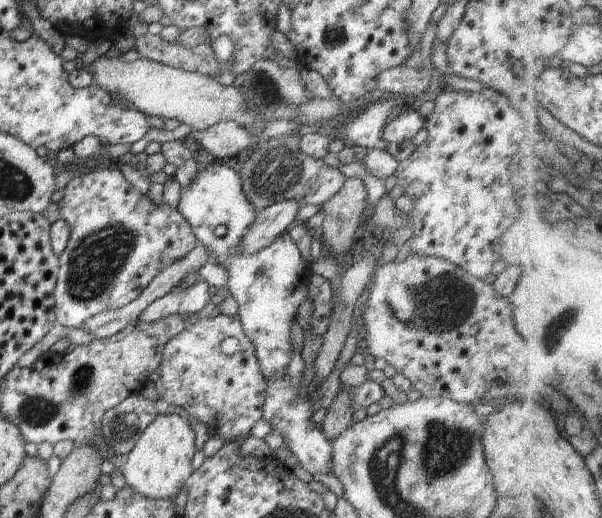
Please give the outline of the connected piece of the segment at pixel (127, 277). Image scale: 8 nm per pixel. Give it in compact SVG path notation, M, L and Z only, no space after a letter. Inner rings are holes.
M102 166L99 170L75 177L64 186L62 191L63 197L57 202L57 205L60 209L61 218L69 225L69 240L67 240L65 250L62 250L58 255L60 266L54 290L56 324L61 324L61 326L79 327L85 320L89 320L89 318L104 310L117 310L131 304L135 298L139 298L145 287L159 272L183 258L197 244L196 236L193 234L191 226L183 218L178 208L173 208L166 202L161 202L159 206L155 206L155 202L151 202L151 198L147 197L148 194L139 193L139 190L126 180L123 173L119 169L115 169L115 167L103 168Z

